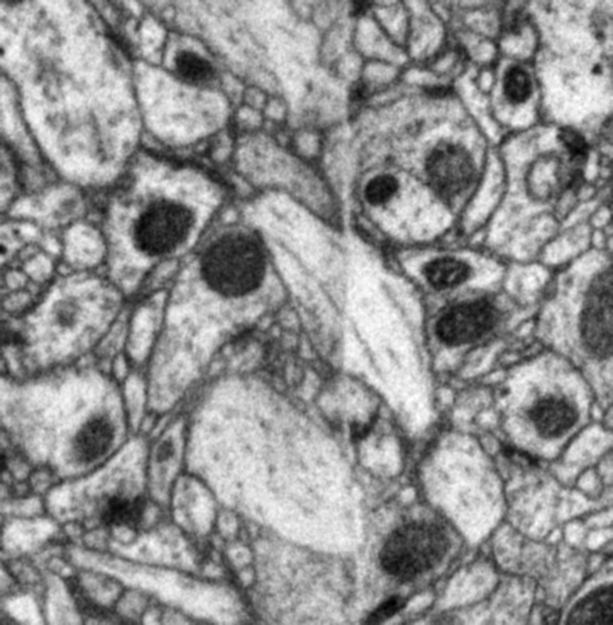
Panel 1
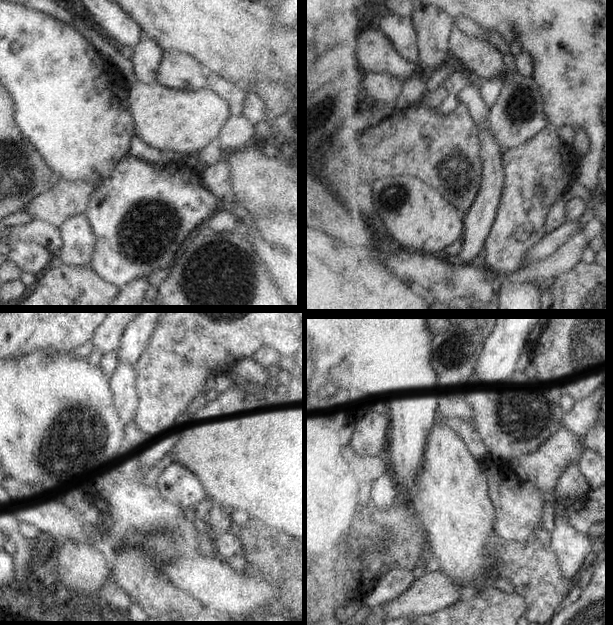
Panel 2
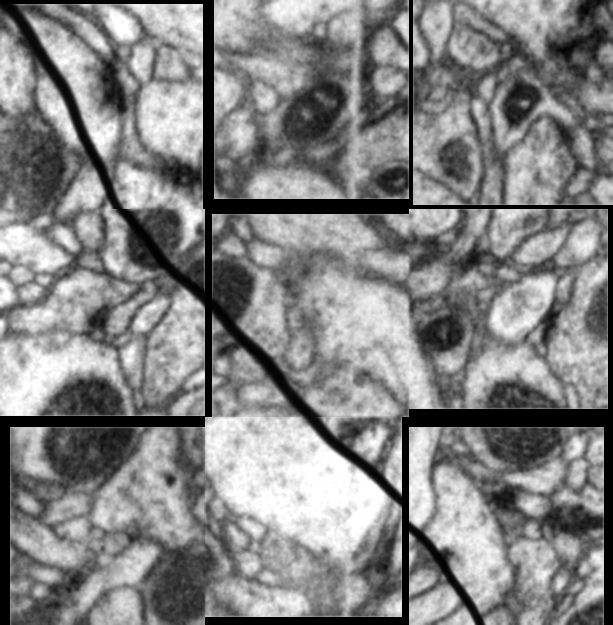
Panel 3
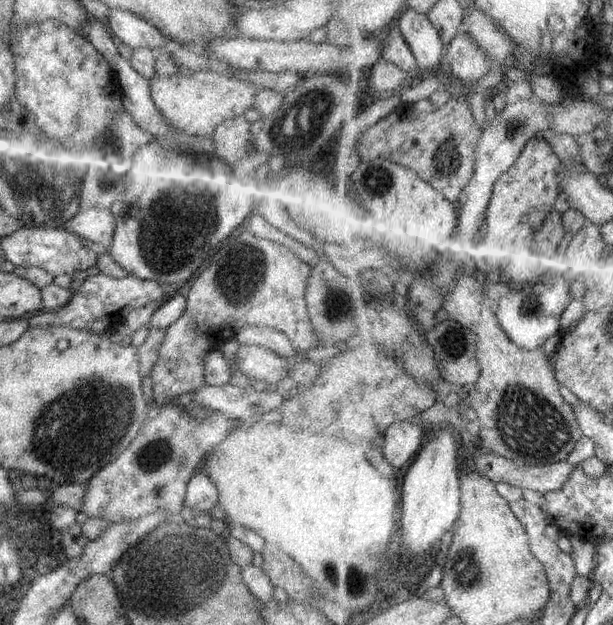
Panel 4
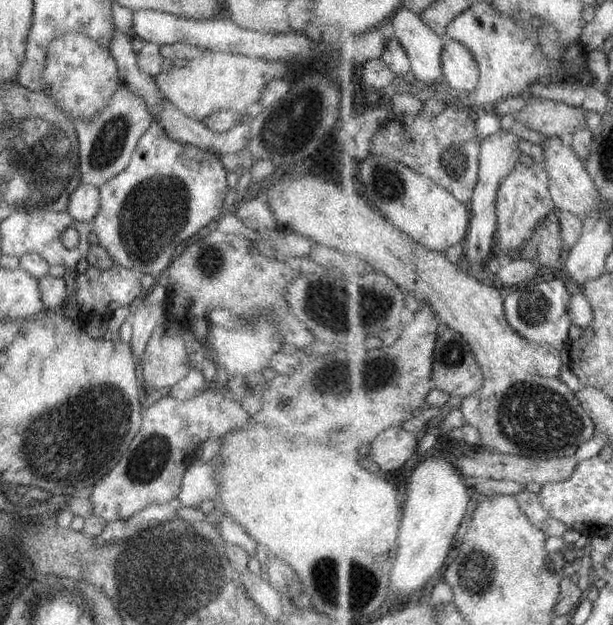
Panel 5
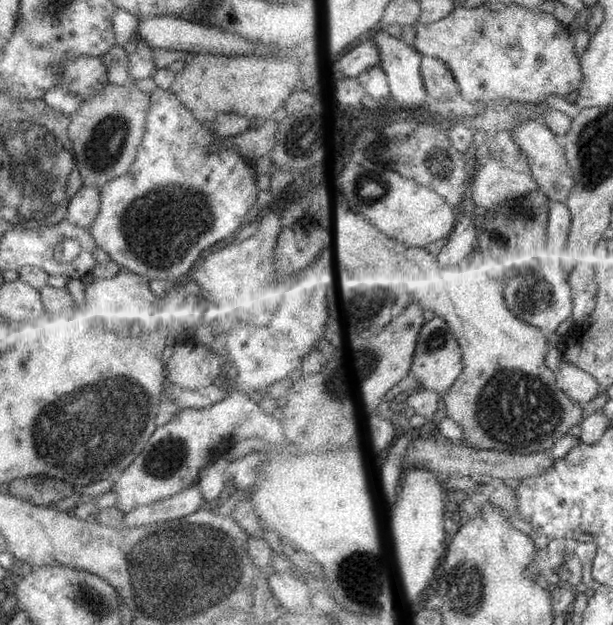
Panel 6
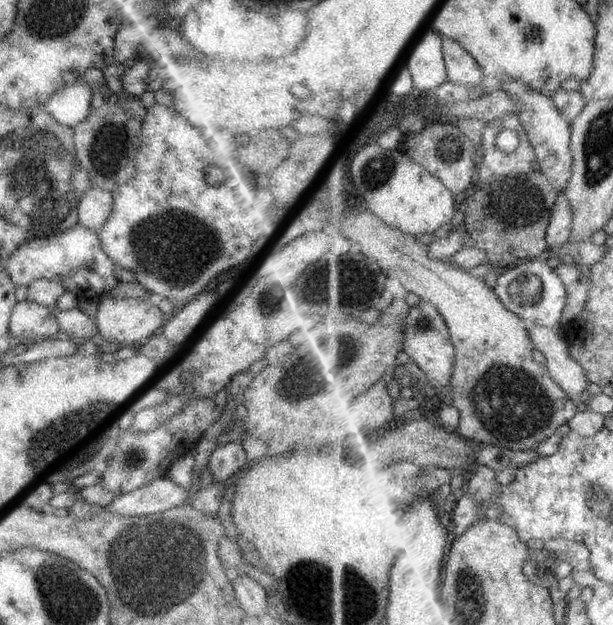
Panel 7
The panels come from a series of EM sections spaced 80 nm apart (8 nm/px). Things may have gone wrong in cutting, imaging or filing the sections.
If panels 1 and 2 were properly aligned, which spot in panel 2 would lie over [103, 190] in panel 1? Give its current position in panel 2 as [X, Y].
[98, 196]

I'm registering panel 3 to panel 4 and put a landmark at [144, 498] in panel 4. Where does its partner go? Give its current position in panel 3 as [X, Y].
[159, 508]

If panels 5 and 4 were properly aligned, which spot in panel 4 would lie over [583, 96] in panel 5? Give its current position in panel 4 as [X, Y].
[580, 93]

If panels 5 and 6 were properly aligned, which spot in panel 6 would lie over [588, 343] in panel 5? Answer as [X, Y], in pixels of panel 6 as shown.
[580, 329]

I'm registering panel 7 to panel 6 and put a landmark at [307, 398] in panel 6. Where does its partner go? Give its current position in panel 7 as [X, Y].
[269, 392]

